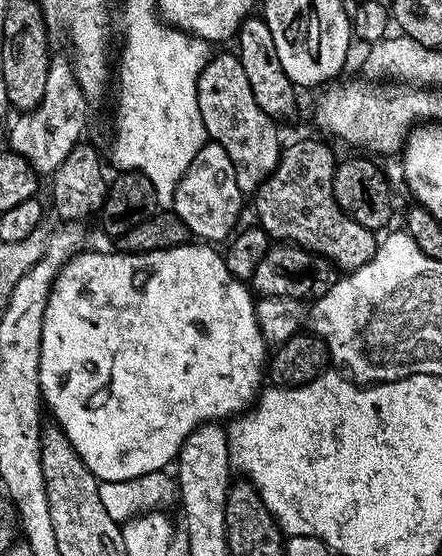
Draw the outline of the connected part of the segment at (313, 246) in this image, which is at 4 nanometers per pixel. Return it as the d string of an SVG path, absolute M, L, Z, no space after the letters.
M300 139L283 148L280 159L276 162L276 168L271 175L256 188L254 200L256 199L256 215L259 226L264 228L269 240L279 241L284 245L302 247L314 255L322 255L333 263L341 272L356 271L370 257L374 257L378 246L377 236L370 229L358 225L344 210L336 203L334 193L334 177L336 176L337 156L332 156L332 151L324 143L316 139Z

